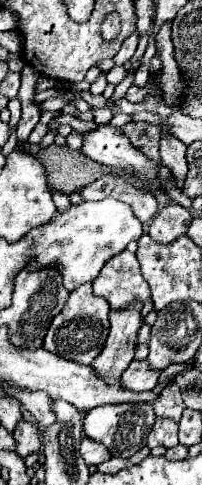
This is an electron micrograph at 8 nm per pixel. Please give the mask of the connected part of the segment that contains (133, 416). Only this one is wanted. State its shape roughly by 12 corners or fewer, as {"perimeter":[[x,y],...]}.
{"perimeter":[[149,403],[101,405],[83,431],[111,455],[145,447],[157,415]]}

